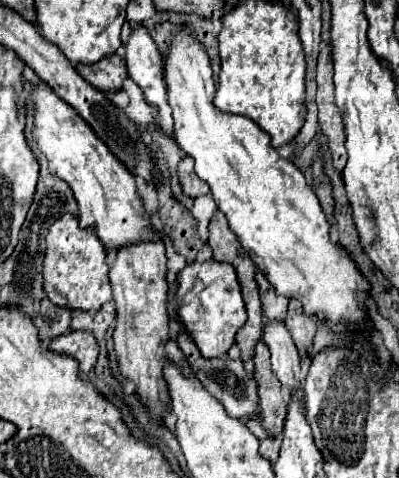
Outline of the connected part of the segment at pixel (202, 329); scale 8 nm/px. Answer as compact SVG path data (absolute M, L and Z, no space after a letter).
M192 262L182 272L178 272L178 292L180 300L180 324L188 328L190 336L198 344L202 356L220 358L228 354L234 344L234 336L238 328L246 322L246 308L240 294L240 284L236 280L236 272L226 262Z

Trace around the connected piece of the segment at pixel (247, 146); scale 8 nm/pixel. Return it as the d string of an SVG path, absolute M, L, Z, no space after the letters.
M144 26L134 28L126 42L126 64L128 64L130 78L142 88L146 102L158 106L160 130L172 132L174 128L180 148L194 158L196 174L210 186L216 206L228 218L230 230L236 234L238 242L250 254L254 264L266 274L270 284L274 284L274 290L282 292L286 298L300 300L306 314L310 316L322 314L330 330L334 332L350 332L356 326L362 326L364 318L368 316L366 300L370 296L366 296L366 288L370 288L370 284L358 272L356 264L348 258L348 254L340 246L332 244L328 234L330 224L318 204L318 198L314 196L314 190L310 190L310 186L306 184L304 174L290 160L282 158L272 148L270 136L266 136L266 132L262 132L258 124L254 124L246 116L220 112L214 106L216 84L212 78L210 56L206 54L204 44L194 38L192 30L186 26L184 30L174 34L168 52L162 56L150 32Z

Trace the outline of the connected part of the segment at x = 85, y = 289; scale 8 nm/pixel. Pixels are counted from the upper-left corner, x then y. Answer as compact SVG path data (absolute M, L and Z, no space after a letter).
M64 214L58 218L46 236L46 252L44 252L44 292L46 296L68 310L100 310L102 304L112 300L112 288L108 280L108 262L106 248L98 244L98 236L94 232L86 232L78 226L76 216Z

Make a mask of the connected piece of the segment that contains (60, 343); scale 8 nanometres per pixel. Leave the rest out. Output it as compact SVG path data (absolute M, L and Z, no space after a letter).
M70 330L50 342L52 352L68 354L80 362L80 374L86 376L98 358L98 342L90 330Z

